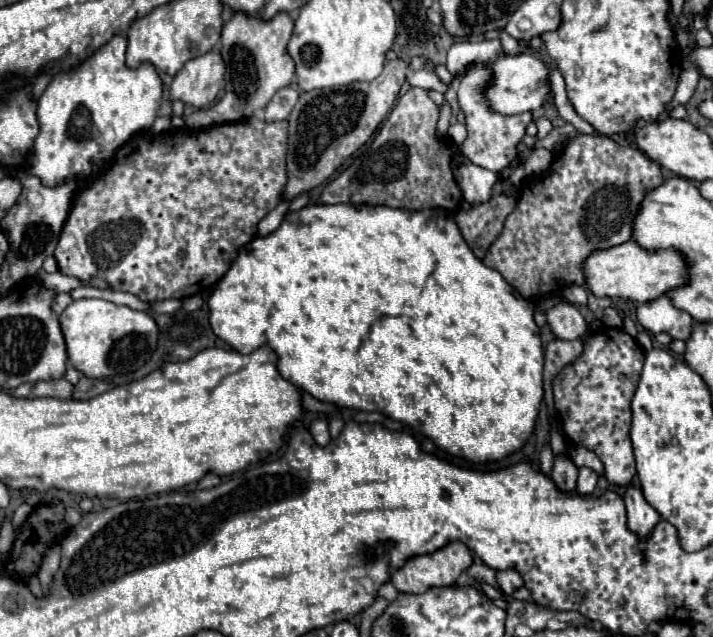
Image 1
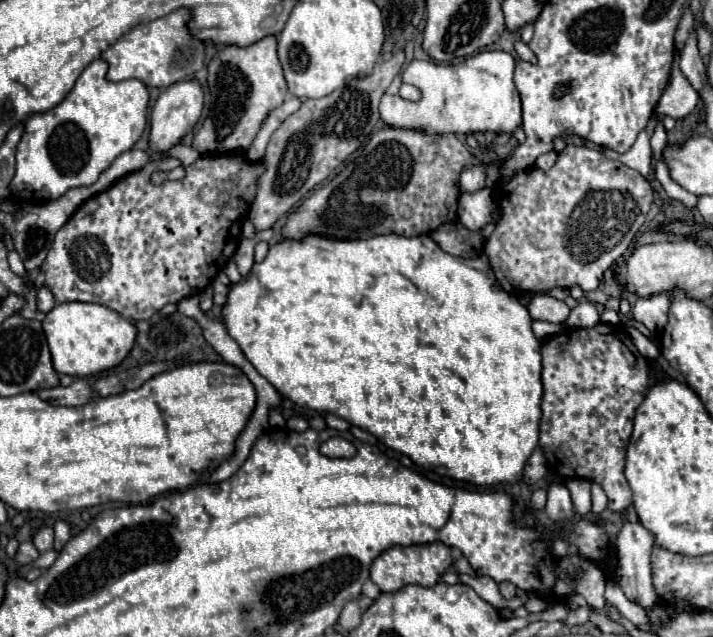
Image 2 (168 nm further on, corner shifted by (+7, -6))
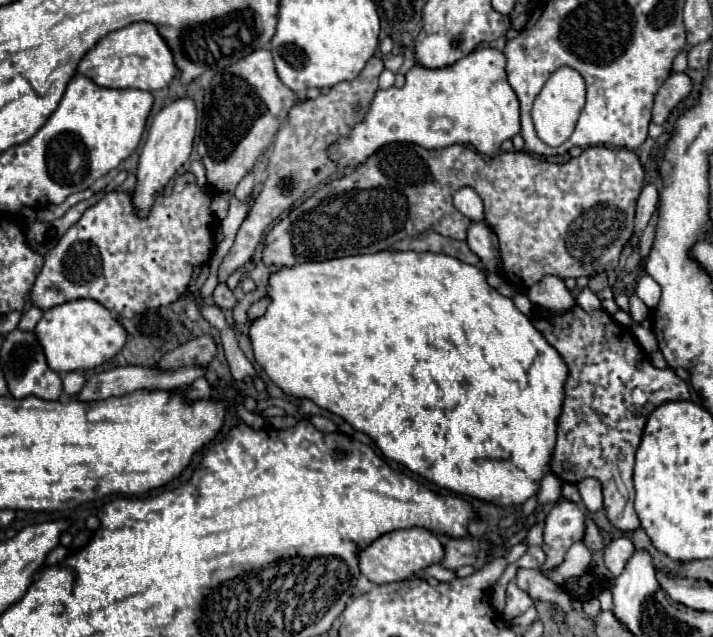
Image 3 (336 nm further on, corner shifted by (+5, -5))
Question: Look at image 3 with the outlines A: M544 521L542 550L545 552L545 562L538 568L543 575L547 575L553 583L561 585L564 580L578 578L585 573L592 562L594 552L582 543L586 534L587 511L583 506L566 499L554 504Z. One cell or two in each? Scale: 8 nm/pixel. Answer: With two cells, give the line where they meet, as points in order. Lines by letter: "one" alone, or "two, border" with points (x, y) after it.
A: two, border (581, 542), (574, 543), (566, 551), (560, 564), (546, 574)

